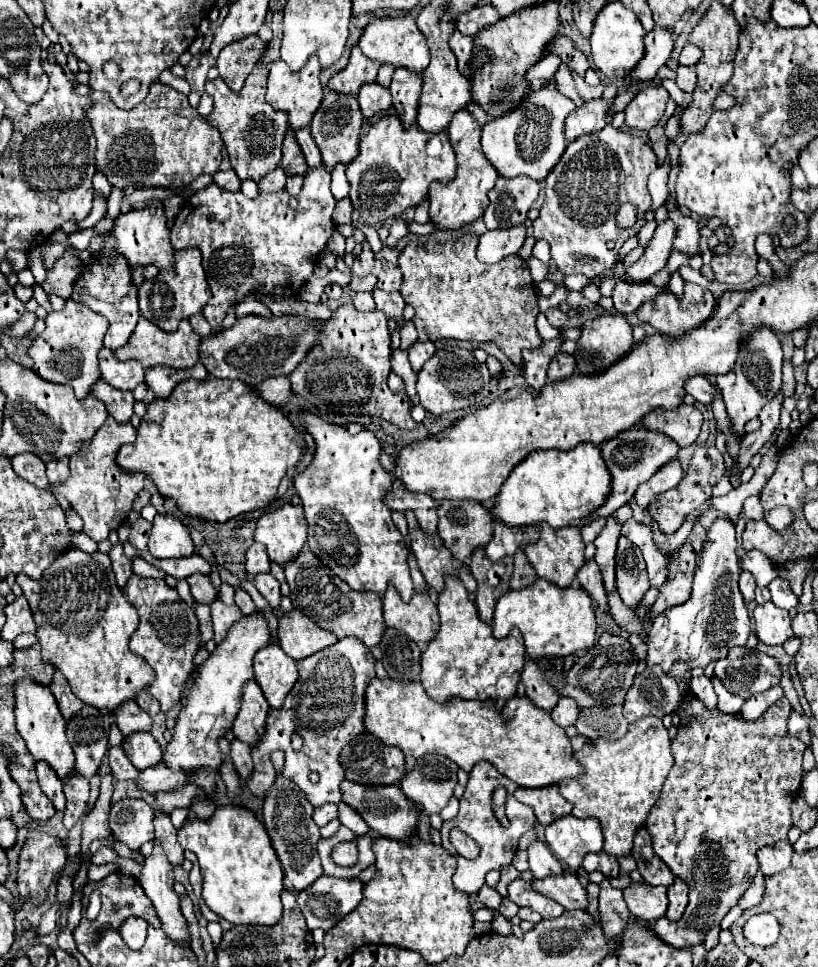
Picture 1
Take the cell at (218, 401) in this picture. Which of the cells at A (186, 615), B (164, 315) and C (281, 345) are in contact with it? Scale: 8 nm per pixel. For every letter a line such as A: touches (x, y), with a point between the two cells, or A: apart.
A: apart
B: apart
C: touches (232, 380)

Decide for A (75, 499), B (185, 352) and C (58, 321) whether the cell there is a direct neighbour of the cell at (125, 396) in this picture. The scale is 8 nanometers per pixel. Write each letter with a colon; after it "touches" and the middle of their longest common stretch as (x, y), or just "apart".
A: touches (118, 421)
B: apart
C: touches (92, 384)

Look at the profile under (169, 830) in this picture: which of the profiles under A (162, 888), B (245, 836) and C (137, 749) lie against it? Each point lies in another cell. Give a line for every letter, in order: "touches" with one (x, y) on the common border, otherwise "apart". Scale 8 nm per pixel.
A: touches (163, 851)
B: touches (178, 840)
C: apart

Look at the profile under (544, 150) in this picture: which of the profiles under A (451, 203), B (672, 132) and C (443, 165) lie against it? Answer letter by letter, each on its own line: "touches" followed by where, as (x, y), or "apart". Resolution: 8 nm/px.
A: touches (484, 153)
B: apart
C: apart

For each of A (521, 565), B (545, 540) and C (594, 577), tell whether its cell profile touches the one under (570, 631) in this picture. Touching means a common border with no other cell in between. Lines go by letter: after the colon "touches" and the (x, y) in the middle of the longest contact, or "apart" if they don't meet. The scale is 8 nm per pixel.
A: touches (525, 585)
B: touches (555, 583)
C: touches (586, 592)

